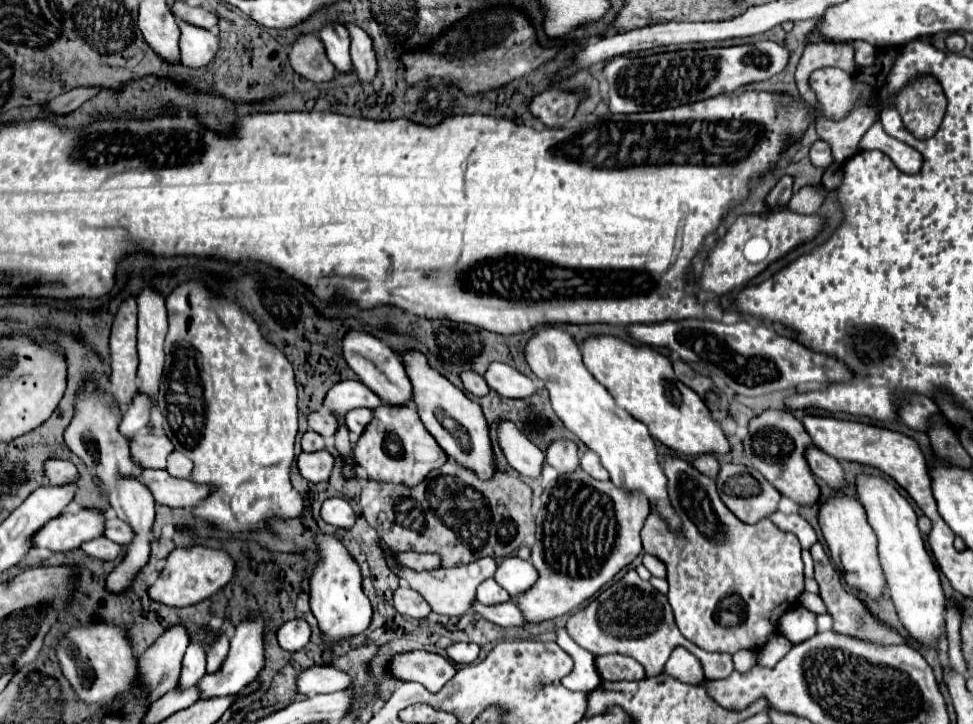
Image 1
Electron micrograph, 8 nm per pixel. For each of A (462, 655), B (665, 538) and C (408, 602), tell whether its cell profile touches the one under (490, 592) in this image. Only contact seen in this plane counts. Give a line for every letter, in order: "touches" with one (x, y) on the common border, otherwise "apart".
A: apart
B: apart
C: apart

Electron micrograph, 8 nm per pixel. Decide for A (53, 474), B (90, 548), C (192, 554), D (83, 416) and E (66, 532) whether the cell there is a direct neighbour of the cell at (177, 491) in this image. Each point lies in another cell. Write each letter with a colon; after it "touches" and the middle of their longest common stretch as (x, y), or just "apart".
A: apart
B: apart
C: apart
D: touches (146, 486)
E: apart

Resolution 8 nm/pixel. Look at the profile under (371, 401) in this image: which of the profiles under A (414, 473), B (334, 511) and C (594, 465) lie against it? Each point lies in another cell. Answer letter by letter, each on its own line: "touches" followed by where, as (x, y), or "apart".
A: touches (361, 407)
B: apart
C: apart

